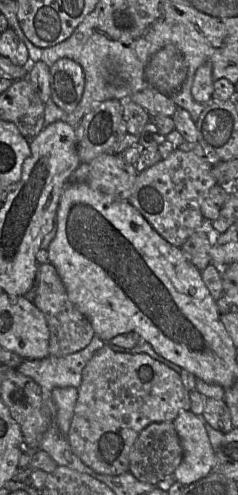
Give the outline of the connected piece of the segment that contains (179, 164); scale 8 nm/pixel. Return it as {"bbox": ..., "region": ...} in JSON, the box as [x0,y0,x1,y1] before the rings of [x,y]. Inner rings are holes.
{"bbox":[128,148,217,248],"region":[[[190,148],[174,149],[168,158],[162,159],[138,173],[128,201],[141,213],[159,235],[170,244],[180,248],[197,230],[208,230],[210,234],[213,234],[211,221],[206,220],[201,212],[201,204],[204,197],[209,189],[217,184],[211,169],[212,165],[201,160]]]}

